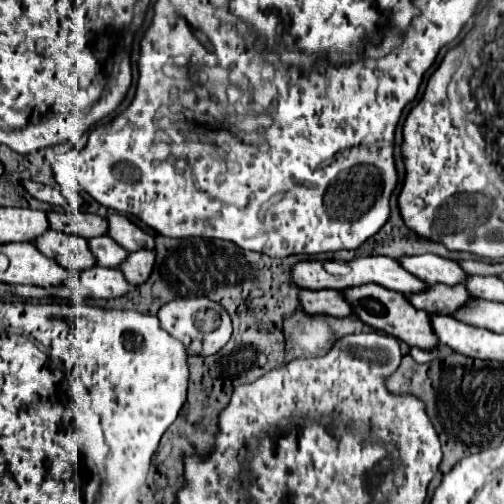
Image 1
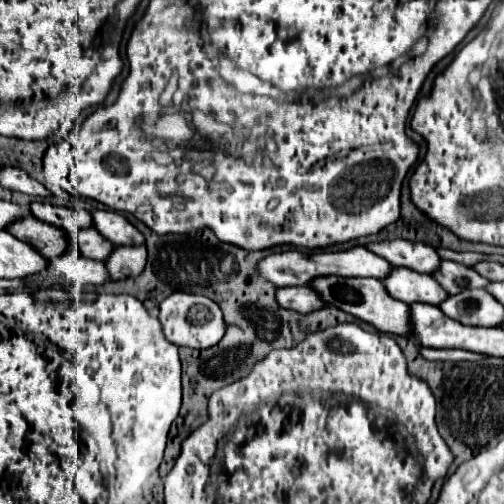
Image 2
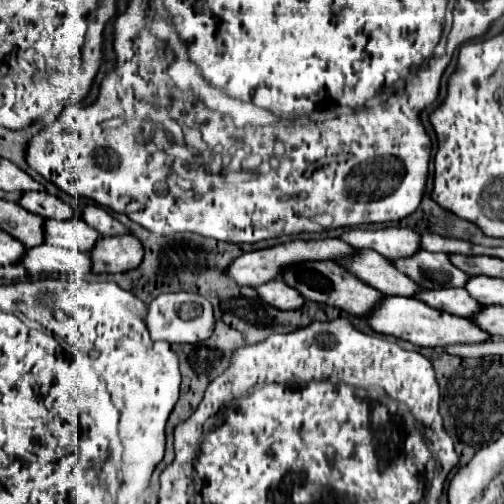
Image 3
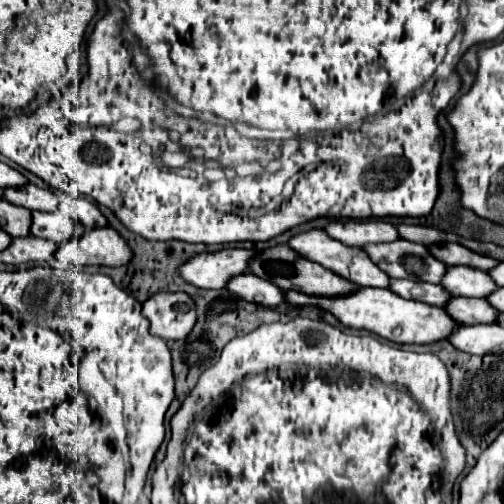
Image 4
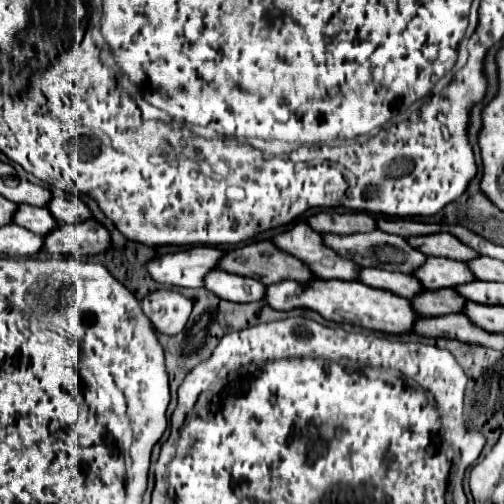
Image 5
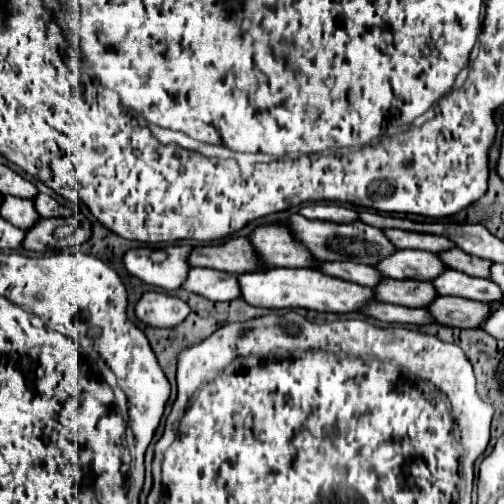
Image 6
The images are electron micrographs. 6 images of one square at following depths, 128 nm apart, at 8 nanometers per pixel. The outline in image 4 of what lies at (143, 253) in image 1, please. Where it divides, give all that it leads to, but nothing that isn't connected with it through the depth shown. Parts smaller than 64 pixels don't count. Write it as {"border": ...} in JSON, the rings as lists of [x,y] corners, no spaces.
{"border":[[[106,226],[86,230],[80,240],[68,240],[56,252],[56,260],[80,256],[80,266],[124,266],[132,260],[132,250],[120,234]]]}

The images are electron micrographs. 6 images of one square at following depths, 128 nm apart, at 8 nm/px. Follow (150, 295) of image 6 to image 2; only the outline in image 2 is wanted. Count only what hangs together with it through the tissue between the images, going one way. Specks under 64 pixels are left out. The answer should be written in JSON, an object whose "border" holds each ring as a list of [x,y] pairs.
{"border":[[[176,292],[176,294],[168,296],[160,304],[158,318],[162,322],[164,336],[176,346],[186,346],[186,348],[196,348],[196,350],[212,348],[222,340],[222,336],[226,332],[226,322],[222,318],[222,310],[218,308],[218,304],[206,296],[200,296],[200,294]]]}

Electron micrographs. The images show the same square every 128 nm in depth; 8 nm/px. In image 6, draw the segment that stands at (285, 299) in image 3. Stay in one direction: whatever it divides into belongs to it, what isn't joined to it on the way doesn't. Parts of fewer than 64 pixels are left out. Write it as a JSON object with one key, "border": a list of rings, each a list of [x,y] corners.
{"border":[[[192,268],[188,280],[182,286],[188,292],[196,292],[206,296],[208,300],[236,300],[240,298],[240,284],[236,274],[208,270],[208,268]]]}

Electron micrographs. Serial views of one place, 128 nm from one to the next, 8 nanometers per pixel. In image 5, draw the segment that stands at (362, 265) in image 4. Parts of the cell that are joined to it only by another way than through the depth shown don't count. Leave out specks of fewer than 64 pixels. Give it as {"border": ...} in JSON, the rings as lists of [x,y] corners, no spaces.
{"border":[[[298,222],[294,228],[276,234],[274,244],[306,262],[310,270],[324,280],[358,280],[360,276],[362,266],[354,260],[342,258],[338,252],[326,246],[322,236],[306,222]]]}

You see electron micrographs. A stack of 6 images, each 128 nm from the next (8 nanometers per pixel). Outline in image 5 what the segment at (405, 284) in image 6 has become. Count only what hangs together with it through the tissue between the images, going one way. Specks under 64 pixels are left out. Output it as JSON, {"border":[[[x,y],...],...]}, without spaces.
{"border":[[[452,288],[442,290],[424,290],[424,294],[412,298],[412,306],[422,316],[444,316],[444,314],[460,314],[466,306],[466,298]]]}

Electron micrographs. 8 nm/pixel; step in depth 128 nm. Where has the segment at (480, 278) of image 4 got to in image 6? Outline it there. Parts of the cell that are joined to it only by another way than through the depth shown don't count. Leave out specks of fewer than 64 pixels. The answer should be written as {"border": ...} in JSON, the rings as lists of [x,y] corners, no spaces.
{"border":[[[398,250],[376,266],[384,276],[396,280],[434,280],[448,266],[438,254],[424,250]]]}

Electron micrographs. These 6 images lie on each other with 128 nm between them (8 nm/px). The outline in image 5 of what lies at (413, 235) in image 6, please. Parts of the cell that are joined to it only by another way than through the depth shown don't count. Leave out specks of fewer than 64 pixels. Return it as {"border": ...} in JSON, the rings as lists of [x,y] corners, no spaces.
{"border":[[[446,232],[430,234],[430,236],[414,236],[414,238],[408,238],[408,244],[412,244],[412,248],[418,248],[426,256],[442,256],[450,260],[470,262],[480,256],[478,252],[474,252],[466,244],[462,244],[458,238]]]}

